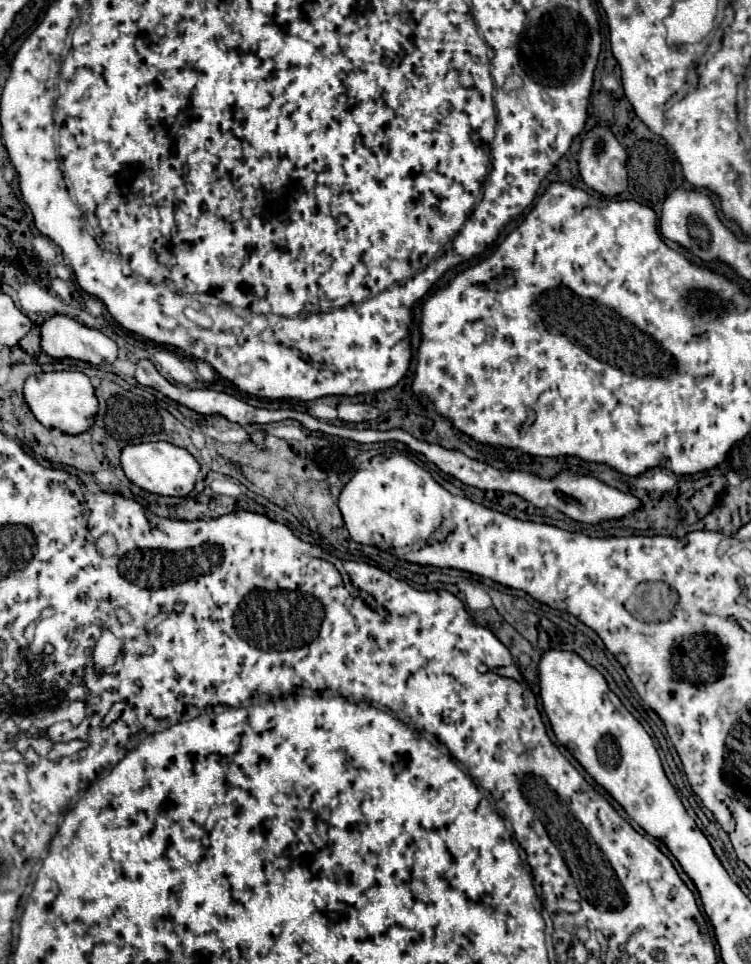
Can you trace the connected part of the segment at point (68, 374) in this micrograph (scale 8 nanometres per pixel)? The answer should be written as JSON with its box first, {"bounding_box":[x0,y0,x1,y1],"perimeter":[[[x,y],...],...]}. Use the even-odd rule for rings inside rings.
{"bounding_box":[24,370,98,434],"perimeter":[[[52,370],[28,376],[24,382],[24,398],[38,422],[66,434],[86,432],[94,424],[98,410],[98,400],[94,396],[90,378],[78,370]]]}

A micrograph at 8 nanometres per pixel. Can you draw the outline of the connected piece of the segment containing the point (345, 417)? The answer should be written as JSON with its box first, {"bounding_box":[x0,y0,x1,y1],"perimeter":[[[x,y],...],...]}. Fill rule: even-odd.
{"bounding_box":[338,404,378,422],"perimeter":[[[340,404],[338,406],[338,418],[342,422],[368,422],[368,420],[376,420],[378,418],[378,408],[368,406],[368,404]]]}

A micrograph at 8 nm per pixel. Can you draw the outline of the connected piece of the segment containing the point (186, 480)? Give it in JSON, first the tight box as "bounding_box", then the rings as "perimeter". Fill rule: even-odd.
{"bounding_box":[122,442,200,496],"perimeter":[[[146,442],[146,444],[130,444],[122,450],[122,470],[130,482],[160,496],[188,496],[196,484],[196,476],[200,472],[200,464],[194,456],[168,442]]]}

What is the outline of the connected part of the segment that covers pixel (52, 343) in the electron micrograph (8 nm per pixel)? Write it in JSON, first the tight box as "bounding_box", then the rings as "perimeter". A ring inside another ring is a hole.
{"bounding_box":[42,316,116,366],"perimeter":[[[52,316],[42,328],[42,348],[52,358],[74,358],[94,366],[116,360],[116,342],[70,316]]]}

